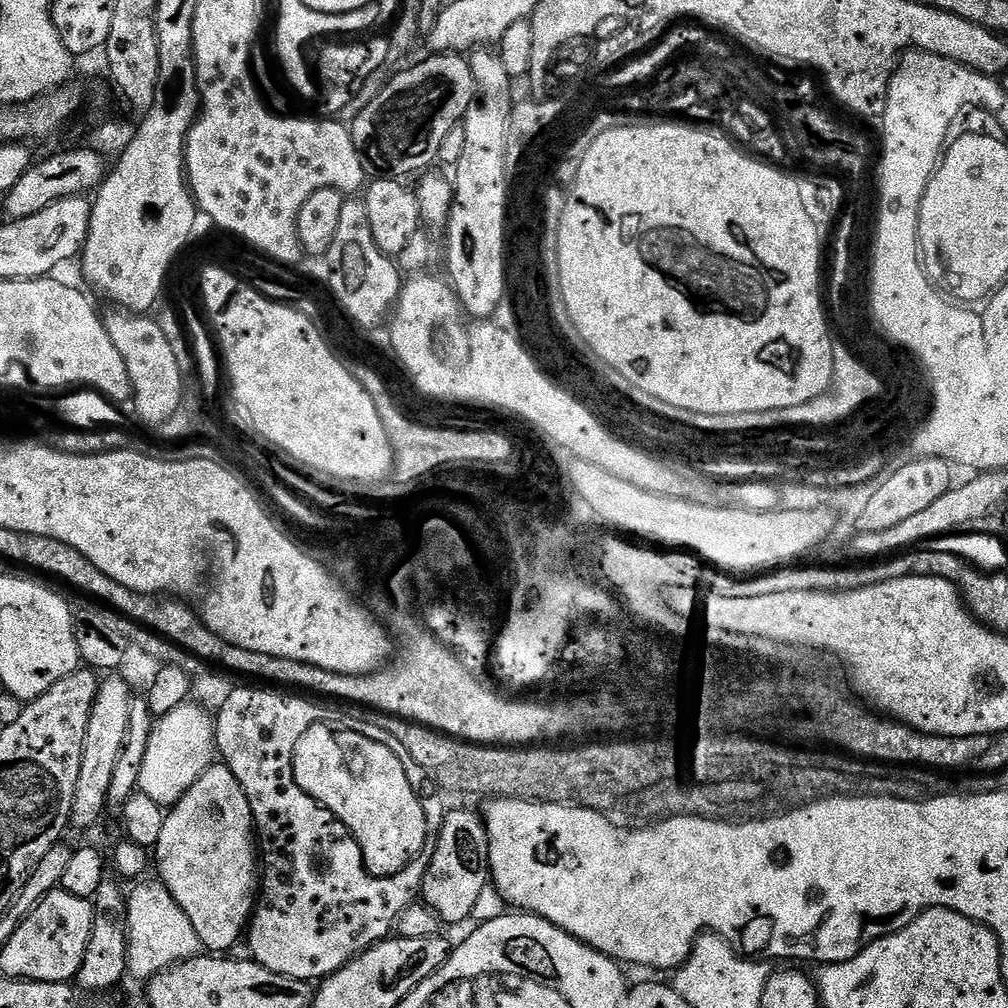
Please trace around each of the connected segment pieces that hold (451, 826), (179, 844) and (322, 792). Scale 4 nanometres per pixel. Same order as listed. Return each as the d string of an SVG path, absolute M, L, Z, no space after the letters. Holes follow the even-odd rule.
M456 808L447 813L440 830L434 858L426 870L423 903L427 904L445 925L460 924L471 917L474 906L482 890L489 887L490 869L488 867L488 829L485 821L468 808Z
M223 762L207 768L187 794L167 809L162 834L154 849L155 866L160 871L159 883L182 906L201 945L209 953L224 954L241 943L258 903L258 836L254 831L253 801L249 800L239 778Z
M321 722L319 724L315 724L314 726L310 726L310 730L306 730L306 734L302 734L302 738L296 747L296 781L300 786L302 786L302 790L307 796L317 800L317 802L319 802L319 804L324 808L330 809L334 815L337 816L350 831L352 831L352 835L355 836L356 840L360 843L360 849L364 855L364 864L368 868L368 873L371 876L393 876L394 874L398 874L408 865L408 863L410 863L411 860L414 859L415 856L420 855L420 852L424 849L425 842L427 840L427 820L423 810L421 797L419 794L416 794L413 781L407 778L403 762L398 759L391 748L386 745L380 748L380 743L376 746L374 746L374 744L370 744L368 740L362 739L362 732L356 728L355 730L352 728L339 728L336 724L328 723L329 722ZM344 758L350 758L350 762L356 762L356 770L352 770L350 774L344 770Z

